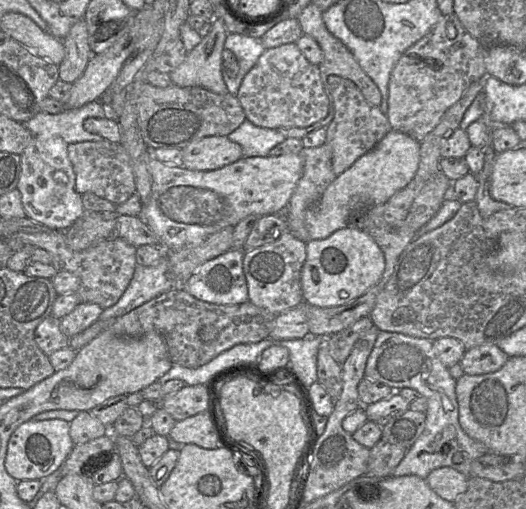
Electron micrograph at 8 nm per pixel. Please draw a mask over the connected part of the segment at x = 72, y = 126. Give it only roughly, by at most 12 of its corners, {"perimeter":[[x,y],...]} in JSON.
{"perimeter":[[93,101],[59,114],[39,112],[24,126],[34,137],[68,144],[105,140],[84,129],[90,117],[113,118]]}

